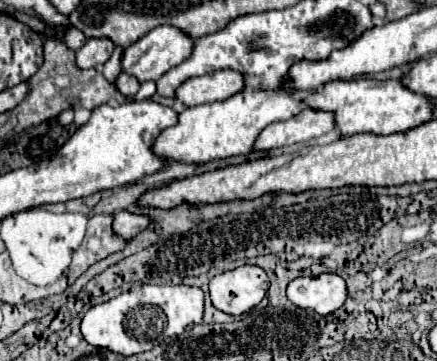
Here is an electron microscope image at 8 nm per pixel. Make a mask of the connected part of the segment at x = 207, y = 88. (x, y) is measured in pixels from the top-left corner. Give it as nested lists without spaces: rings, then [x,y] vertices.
[[[218,70],[206,76],[190,78],[176,90],[176,98],[184,102],[184,106],[210,104],[216,100],[226,100],[246,88],[244,74],[236,70]]]

